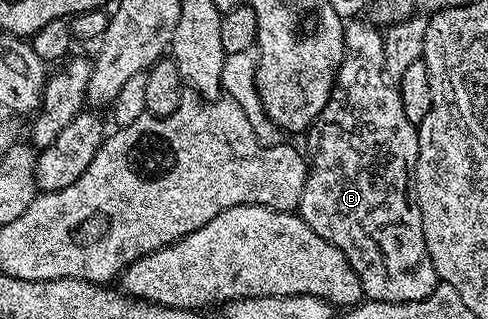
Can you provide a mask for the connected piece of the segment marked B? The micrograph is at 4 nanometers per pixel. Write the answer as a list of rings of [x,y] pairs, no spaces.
[[[356,17],[344,24],[344,60],[336,74],[330,101],[308,128],[308,180],[298,214],[326,241],[339,249],[354,269],[365,296],[373,303],[422,301],[437,285],[436,270],[426,249],[422,217],[414,202],[418,161],[418,127],[406,117],[400,92],[384,73],[384,36],[371,22]]]

